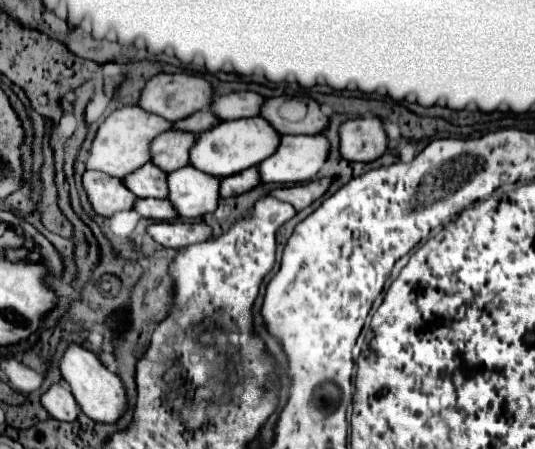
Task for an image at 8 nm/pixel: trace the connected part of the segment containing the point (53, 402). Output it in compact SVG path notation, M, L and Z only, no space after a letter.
M54 383L50 389L40 397L42 407L54 417L54 419L76 419L80 413L78 403L74 401L74 395L68 391L64 383Z

